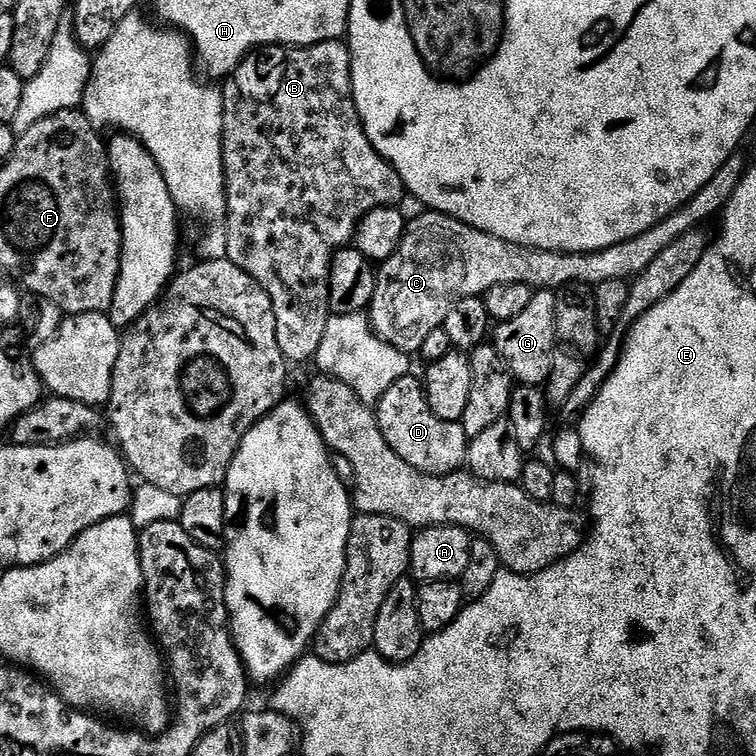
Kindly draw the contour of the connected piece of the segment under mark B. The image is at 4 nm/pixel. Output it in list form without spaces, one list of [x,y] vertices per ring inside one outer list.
[[[343,39],[327,40],[321,44],[310,44],[307,48],[298,48],[295,46],[265,46],[255,49],[244,57],[244,61],[236,67],[235,72],[230,77],[232,89],[227,89],[224,98],[224,177],[226,178],[226,194],[228,195],[228,254],[227,259],[232,260],[239,268],[246,270],[246,274],[250,274],[250,278],[254,278],[254,282],[258,282],[258,286],[262,286],[262,290],[266,290],[266,294],[272,303],[272,309],[276,315],[276,333],[278,334],[278,350],[282,350],[284,359],[293,365],[304,364],[315,361],[318,346],[322,346],[322,334],[326,334],[326,326],[330,319],[328,310],[328,271],[332,265],[332,255],[339,252],[340,249],[349,247],[353,243],[356,228],[360,225],[360,220],[370,210],[375,208],[387,208],[389,206],[399,205],[400,199],[405,196],[406,189],[404,183],[400,181],[400,175],[391,168],[384,160],[381,160],[378,153],[374,150],[374,146],[368,140],[368,136],[364,132],[364,123],[360,120],[360,115],[356,109],[356,103],[352,97],[352,55],[348,52],[347,43]]]

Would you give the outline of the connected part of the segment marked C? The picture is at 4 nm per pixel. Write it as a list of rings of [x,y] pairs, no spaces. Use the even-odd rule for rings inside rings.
[[[737,154],[728,159],[722,170],[718,170],[718,174],[714,174],[690,202],[650,226],[650,230],[642,230],[642,234],[601,252],[551,252],[518,246],[482,230],[474,230],[453,216],[425,210],[417,220],[407,221],[398,250],[379,265],[370,305],[372,329],[399,352],[416,354],[430,330],[443,325],[446,314],[459,300],[483,297],[494,286],[525,284],[533,290],[558,290],[567,284],[595,286],[611,280],[631,281],[642,274],[670,242],[701,227],[705,223],[703,220],[723,209],[744,177],[746,160],[742,156]]]

